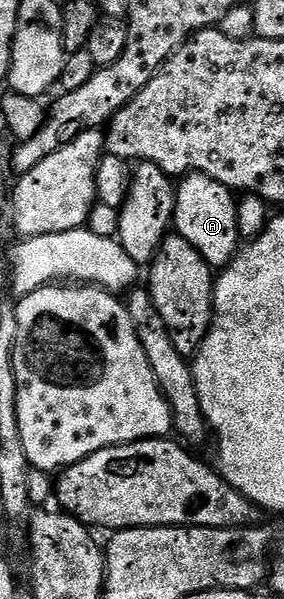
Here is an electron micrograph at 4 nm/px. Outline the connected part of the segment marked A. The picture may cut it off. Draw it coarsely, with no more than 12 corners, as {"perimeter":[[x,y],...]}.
{"perimeter":[[187,173],[173,232],[215,270],[240,248],[238,201],[224,183]]}

